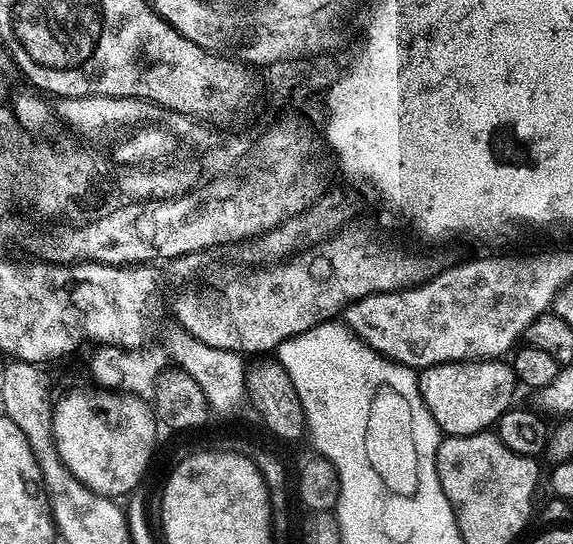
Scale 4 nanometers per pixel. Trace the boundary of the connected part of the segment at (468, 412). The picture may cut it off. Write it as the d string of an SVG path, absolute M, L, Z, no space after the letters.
M502 359L441 362L418 373L422 401L443 434L463 437L497 426L498 418L515 404L514 366L504 362Z

